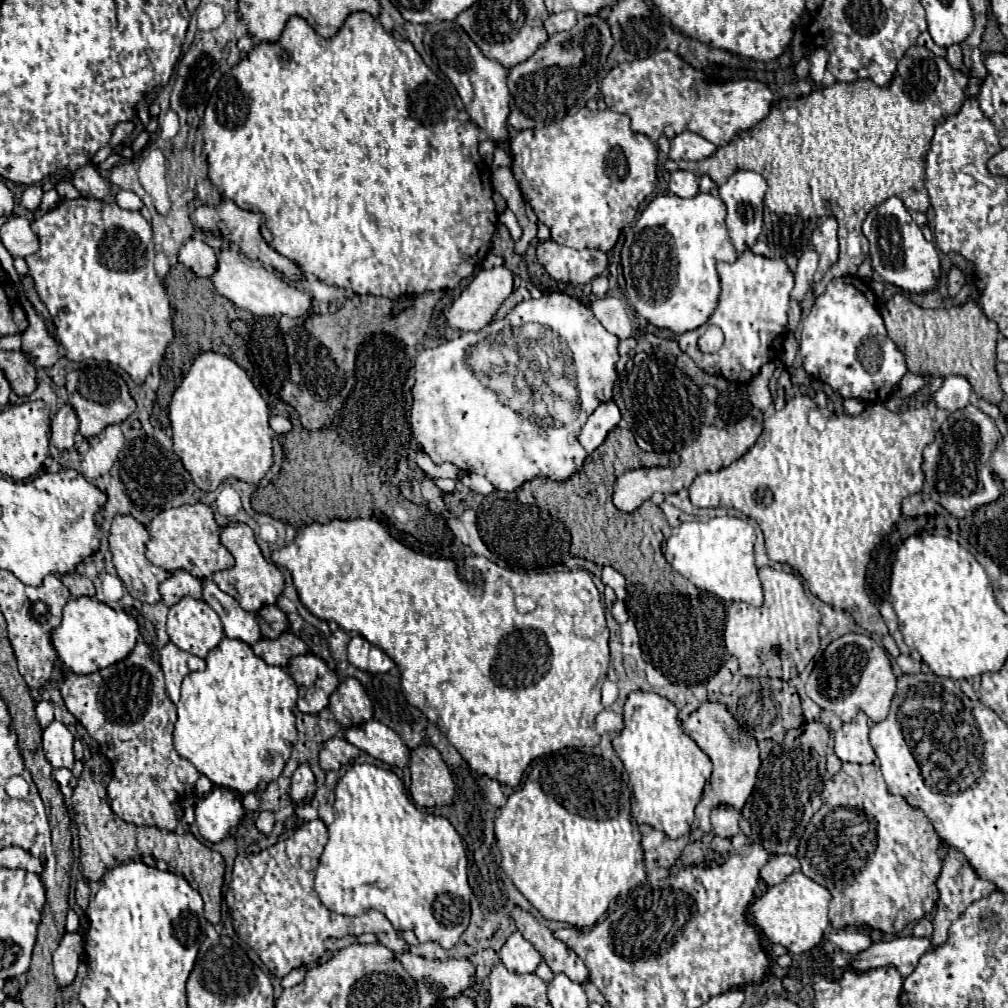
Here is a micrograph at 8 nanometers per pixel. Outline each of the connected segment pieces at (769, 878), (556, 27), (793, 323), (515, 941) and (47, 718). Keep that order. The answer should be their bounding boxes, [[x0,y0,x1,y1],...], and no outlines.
[[760,855,800,885],[544,9,578,35],[788,301,800,333],[500,931,542,973],[36,701,54,729]]

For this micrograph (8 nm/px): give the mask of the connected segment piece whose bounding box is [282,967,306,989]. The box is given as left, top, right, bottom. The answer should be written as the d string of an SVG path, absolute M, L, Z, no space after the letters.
M304 967L294 969L292 973L288 973L288 975L282 979L282 987L286 989L286 987L294 987L294 985L298 985L298 983L304 979L304 975L306 975L306 969L304 969Z

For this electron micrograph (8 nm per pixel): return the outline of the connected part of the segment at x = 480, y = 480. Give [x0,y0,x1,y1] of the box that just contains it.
[460,473,494,495]

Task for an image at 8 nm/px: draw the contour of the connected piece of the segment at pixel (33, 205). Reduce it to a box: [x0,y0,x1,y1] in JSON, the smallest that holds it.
[22,185,42,211]

